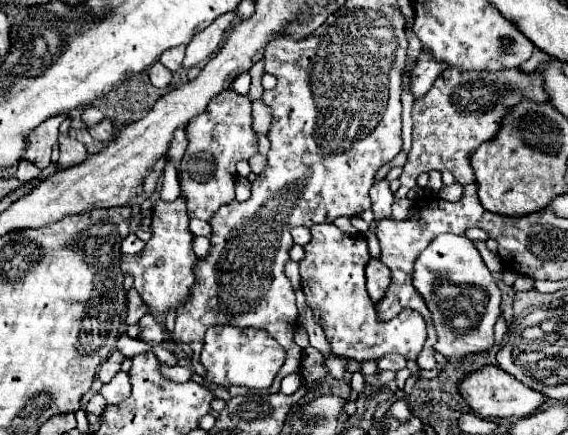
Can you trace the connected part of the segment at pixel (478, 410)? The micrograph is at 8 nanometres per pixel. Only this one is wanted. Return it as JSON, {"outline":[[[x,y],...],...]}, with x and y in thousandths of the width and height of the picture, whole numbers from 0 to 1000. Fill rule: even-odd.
{"outline":[[[856,839],[849,848],[824,857],[810,876],[806,903],[820,917],[820,926],[831,936],[831,945],[838,954],[849,954],[852,963],[863,963],[863,959],[930,959],[930,954],[940,954],[951,940],[951,931],[958,926],[958,908],[951,908],[947,899],[937,899],[933,890],[908,876],[908,867],[894,862],[891,853],[884,853],[873,839]]]}

